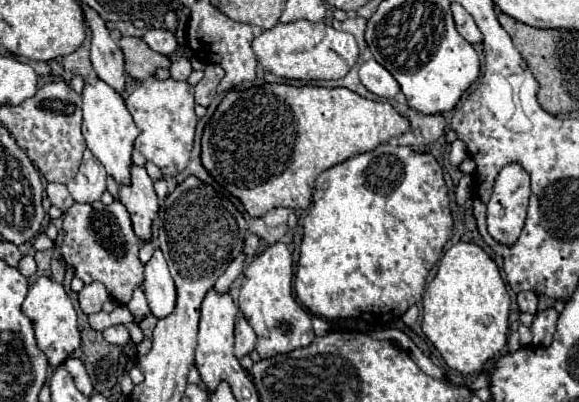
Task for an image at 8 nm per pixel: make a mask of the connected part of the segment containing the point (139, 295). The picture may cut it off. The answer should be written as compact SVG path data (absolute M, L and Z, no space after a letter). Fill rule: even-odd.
M141 288L135 290L131 302L127 304L127 308L131 310L131 314L135 316L135 322L139 322L143 316L149 314L149 308L147 308L147 298L145 298L145 292Z

